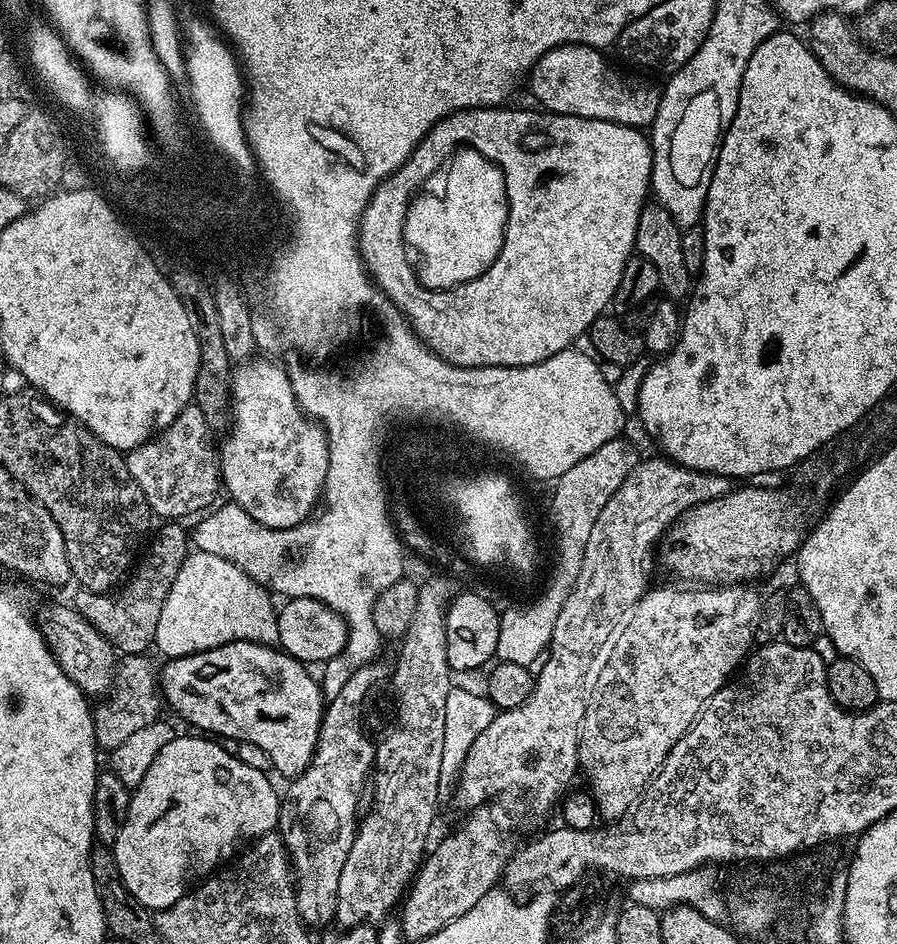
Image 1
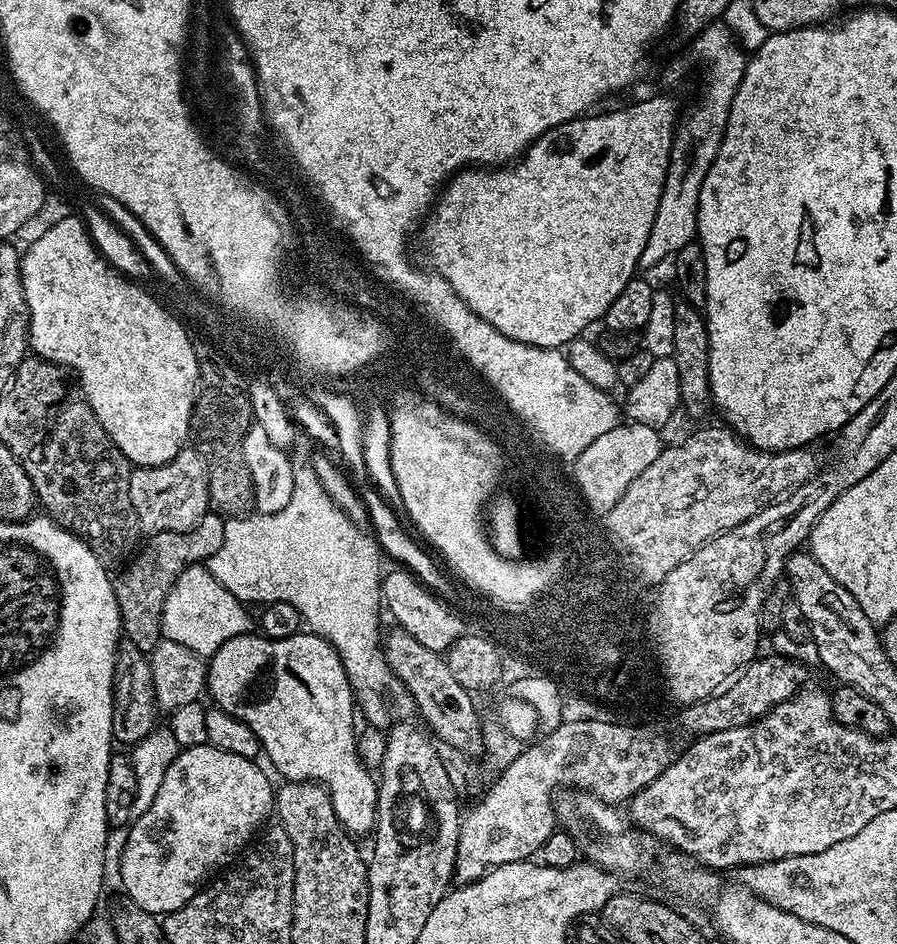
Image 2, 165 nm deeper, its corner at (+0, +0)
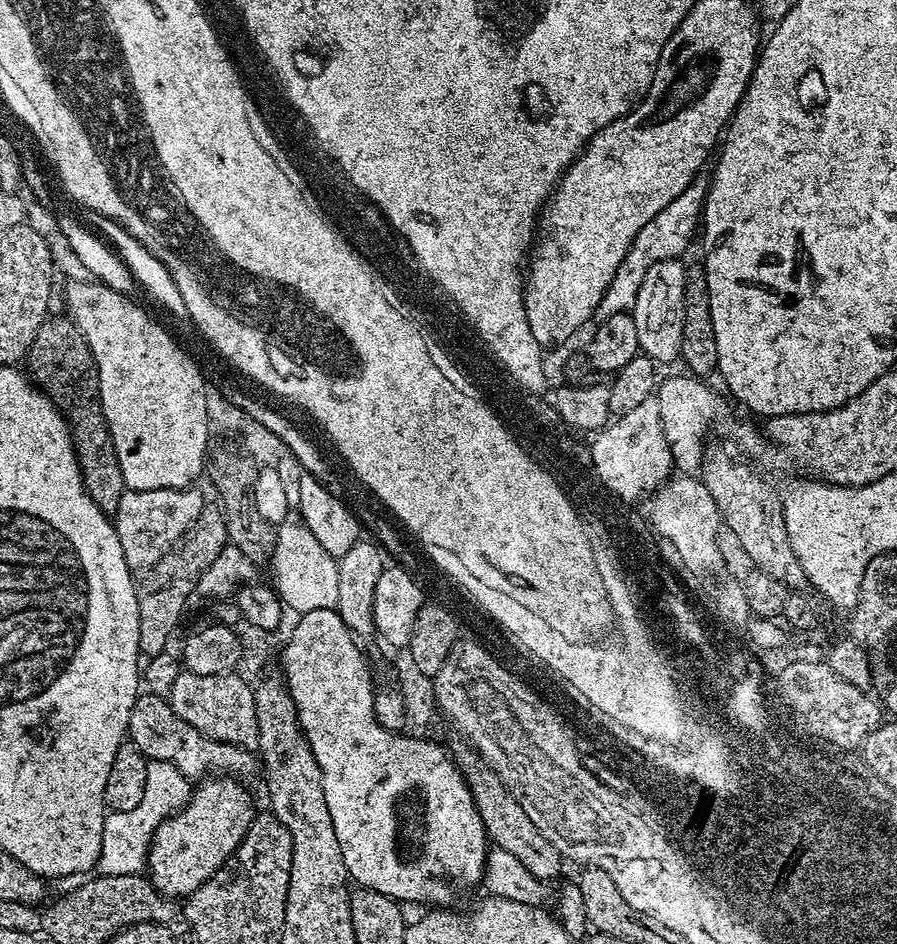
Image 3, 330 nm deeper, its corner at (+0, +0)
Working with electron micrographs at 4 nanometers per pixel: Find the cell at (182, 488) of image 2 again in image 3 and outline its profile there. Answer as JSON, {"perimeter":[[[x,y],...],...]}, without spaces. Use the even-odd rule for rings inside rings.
{"perimeter":[[[199,487],[190,488],[163,488],[162,490],[134,490],[129,488],[122,494],[118,502],[118,510],[114,513],[114,523],[118,542],[122,542],[122,554],[126,558],[126,566],[134,574],[143,573],[152,568],[162,554],[181,540],[190,530],[190,526],[199,516],[205,515],[204,496],[199,492]]]}

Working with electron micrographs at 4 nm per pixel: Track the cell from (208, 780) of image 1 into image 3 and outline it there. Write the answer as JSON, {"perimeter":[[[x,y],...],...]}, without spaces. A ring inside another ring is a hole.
{"perimeter":[[[213,775],[204,778],[200,784],[191,789],[188,802],[168,819],[164,820],[152,836],[152,845],[148,847],[148,863],[146,875],[152,885],[164,896],[187,898],[191,892],[198,890],[202,882],[209,880],[219,868],[225,864],[252,824],[252,819],[258,815],[257,809],[252,809],[252,796],[247,792],[241,781],[230,776]]]}

